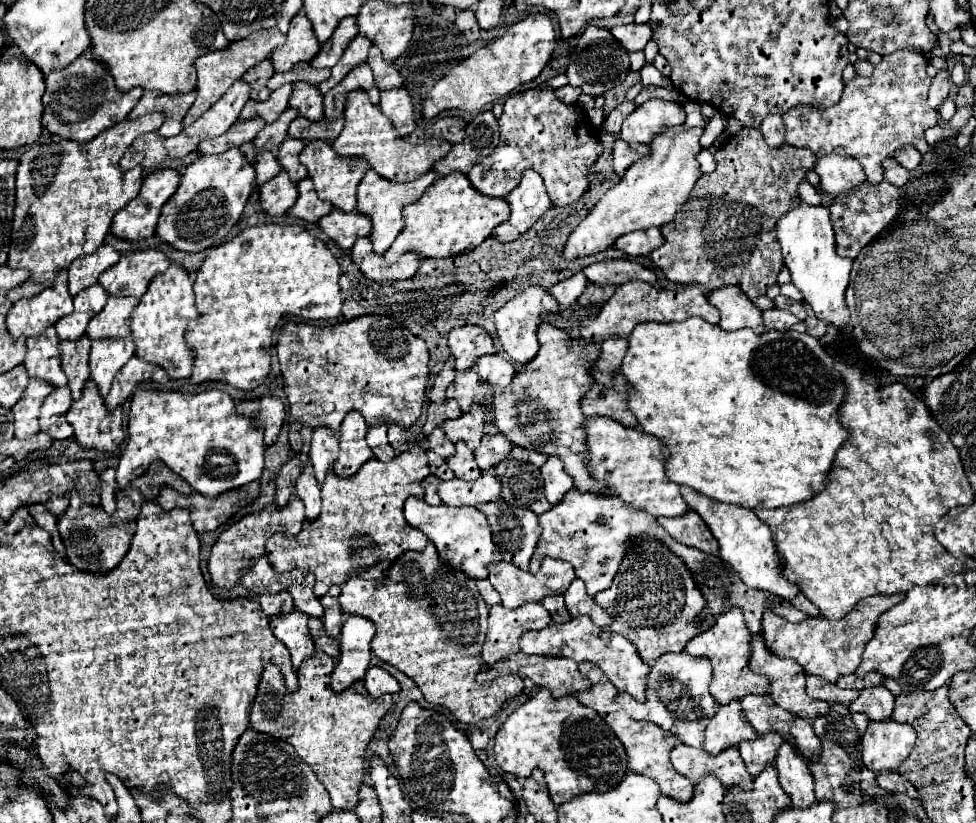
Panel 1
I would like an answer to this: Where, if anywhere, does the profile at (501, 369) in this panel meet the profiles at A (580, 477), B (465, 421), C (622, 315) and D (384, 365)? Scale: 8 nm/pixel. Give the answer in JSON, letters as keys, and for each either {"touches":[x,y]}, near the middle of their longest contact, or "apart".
{"A":{"touches":[509,382]},"B":"apart","C":"apart","D":"apart"}

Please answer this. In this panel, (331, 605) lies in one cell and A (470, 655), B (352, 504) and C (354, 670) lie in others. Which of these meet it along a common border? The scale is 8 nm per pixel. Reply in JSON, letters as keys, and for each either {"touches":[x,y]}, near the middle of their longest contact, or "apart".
{"A":{"touches":[339,602]},"B":{"touches":[328,589]},"C":{"touches":[341,626]}}

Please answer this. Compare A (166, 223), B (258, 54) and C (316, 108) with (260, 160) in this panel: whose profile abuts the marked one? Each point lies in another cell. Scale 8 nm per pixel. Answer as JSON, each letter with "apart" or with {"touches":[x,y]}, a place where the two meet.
{"A":{"touches":[251,163]},"B":"apart","C":"apart"}

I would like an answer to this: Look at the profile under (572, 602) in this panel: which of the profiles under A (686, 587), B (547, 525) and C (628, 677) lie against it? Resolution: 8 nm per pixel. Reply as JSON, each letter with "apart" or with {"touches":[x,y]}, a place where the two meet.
{"A":{"touches":[605,611]},"B":{"touches":[585,586]},"C":{"touches":[590,618]}}

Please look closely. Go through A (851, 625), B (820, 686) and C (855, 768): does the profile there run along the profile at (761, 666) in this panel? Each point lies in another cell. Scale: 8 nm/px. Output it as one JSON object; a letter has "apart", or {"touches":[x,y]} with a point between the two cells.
{"A":{"touches":[782,657]},"B":{"touches":[811,696]},"C":{"touches":[822,714]}}

